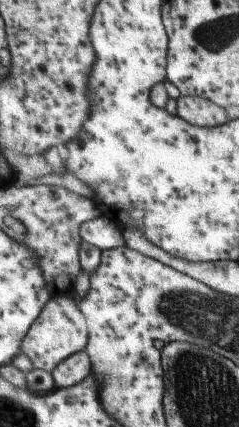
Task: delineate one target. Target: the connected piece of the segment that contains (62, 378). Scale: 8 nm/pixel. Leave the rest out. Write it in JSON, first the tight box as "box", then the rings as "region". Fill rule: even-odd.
{"box":[52,351,92,389],"region":[[[86,351],[72,355],[58,365],[55,371],[52,371],[55,383],[57,383],[56,388],[67,389],[83,383],[92,374],[92,368],[91,358]]]}

